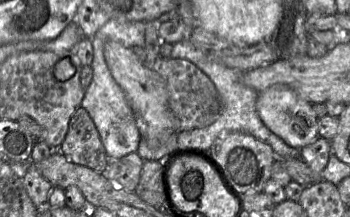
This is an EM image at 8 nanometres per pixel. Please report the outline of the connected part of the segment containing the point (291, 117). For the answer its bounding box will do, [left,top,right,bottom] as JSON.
[256,85,319,149]

